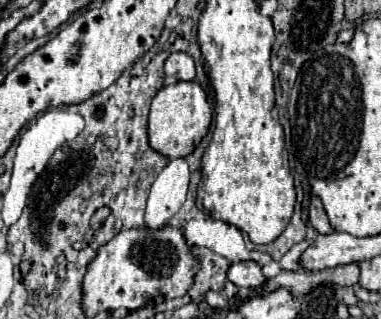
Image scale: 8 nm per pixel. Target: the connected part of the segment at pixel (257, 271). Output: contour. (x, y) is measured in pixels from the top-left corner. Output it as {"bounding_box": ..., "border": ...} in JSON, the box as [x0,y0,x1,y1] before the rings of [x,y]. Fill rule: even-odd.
{"bounding_box":[228,260,266,288],"border":[[[248,260],[248,262],[238,262],[238,264],[232,264],[230,270],[228,270],[228,280],[234,282],[238,288],[260,288],[264,286],[266,282],[266,276],[262,274],[262,268]]]}

